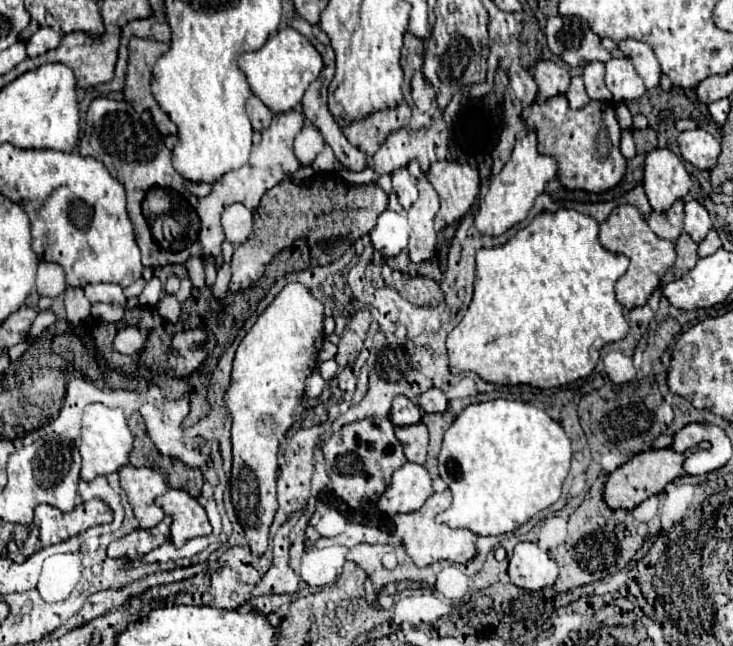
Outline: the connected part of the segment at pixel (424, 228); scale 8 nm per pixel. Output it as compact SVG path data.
M416 161L408 163L408 171L418 179L418 191L420 191L416 205L412 205L412 209L408 211L408 221L412 225L408 251L410 251L410 259L414 263L420 263L430 259L436 249L434 217L440 209L440 199L438 193L428 183L426 175L420 171L420 165Z

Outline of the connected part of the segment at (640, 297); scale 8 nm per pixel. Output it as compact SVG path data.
M634 205L616 207L608 215L608 219L604 223L600 223L600 243L614 253L624 253L626 257L630 257L628 271L624 273L624 277L620 277L616 281L616 297L626 309L644 305L648 301L648 297L652 295L652 291L660 285L664 273L668 269L672 269L674 261L676 261L674 243L668 239L660 239L648 227L648 223L644 221L644 215Z

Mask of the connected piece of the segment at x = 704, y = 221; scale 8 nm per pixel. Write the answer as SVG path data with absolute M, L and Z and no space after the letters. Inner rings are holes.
M688 201L686 207L684 207L684 211L686 211L684 231L696 243L700 243L708 235L708 231L712 229L712 219L708 215L708 209L702 203L698 203L698 201Z

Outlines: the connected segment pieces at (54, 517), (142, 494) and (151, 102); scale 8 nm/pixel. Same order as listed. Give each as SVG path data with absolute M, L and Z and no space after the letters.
M100 499L86 501L70 513L62 513L60 509L50 505L38 505L34 515L34 525L36 525L34 533L32 537L28 537L28 541L20 549L20 557L26 559L32 553L36 553L40 547L60 543L64 539L80 535L90 527L104 525L110 521L112 521L112 513L108 505Z
M126 465L118 471L120 487L124 489L128 503L142 529L152 529L164 519L164 511L154 503L154 499L166 493L166 483L162 475L154 469L138 469Z
M138 37L130 39L128 69L126 69L126 79L124 79L124 97L134 109L150 111L152 121L162 135L176 135L176 125L158 107L150 91L152 65L166 51L168 51L168 43L160 43L152 39L138 39Z

